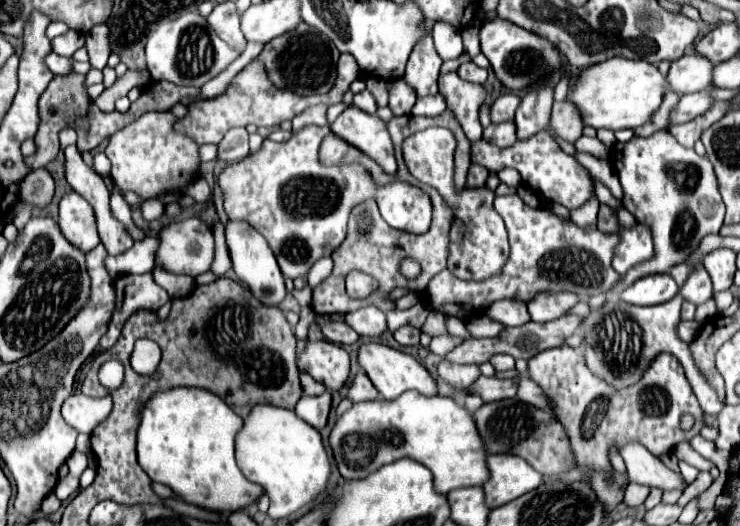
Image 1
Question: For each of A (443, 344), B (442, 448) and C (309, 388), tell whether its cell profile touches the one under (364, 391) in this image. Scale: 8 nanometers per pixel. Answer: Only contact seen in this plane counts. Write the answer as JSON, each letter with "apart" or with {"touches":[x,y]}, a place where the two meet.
{"A":"apart","B":{"touches":[367,400]},"C":"apart"}

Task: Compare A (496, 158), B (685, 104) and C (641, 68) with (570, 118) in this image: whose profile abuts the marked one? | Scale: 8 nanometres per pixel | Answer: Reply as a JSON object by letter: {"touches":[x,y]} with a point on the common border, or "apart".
{"A":{"touches":[551,133]},"B":"apart","C":{"touches":[577,110]}}

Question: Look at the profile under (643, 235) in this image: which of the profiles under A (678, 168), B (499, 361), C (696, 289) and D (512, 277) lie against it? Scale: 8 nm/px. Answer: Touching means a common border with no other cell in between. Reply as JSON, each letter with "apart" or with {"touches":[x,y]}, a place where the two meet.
{"A":{"touches":[652,245]},"B":"apart","C":"apart","D":{"touches":[613,255]}}

